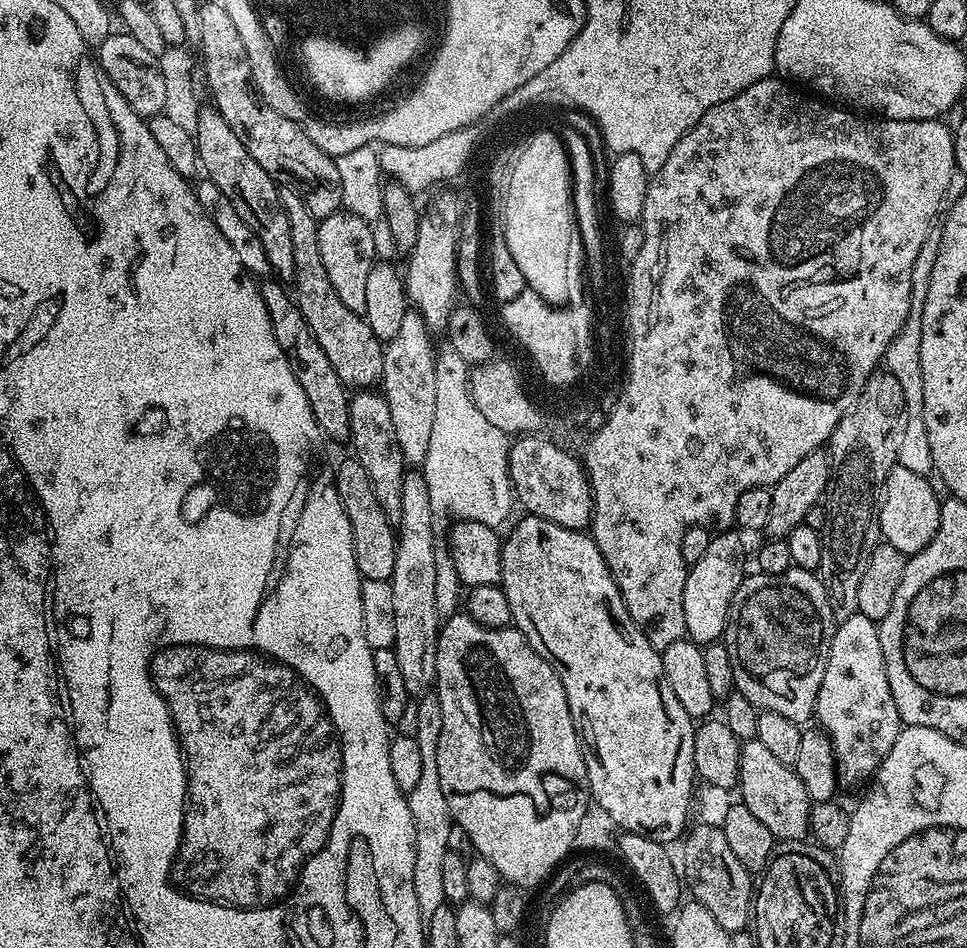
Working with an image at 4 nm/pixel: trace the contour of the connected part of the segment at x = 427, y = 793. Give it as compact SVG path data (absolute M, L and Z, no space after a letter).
M426 694L418 702L418 728L416 741L422 749L422 778L414 790L406 793L410 806L410 818L414 818L414 895L418 897L418 914L424 925L430 922L438 906L445 904L442 890L442 861L453 847L454 821L446 806L446 794L442 794L442 782L438 778L436 747L442 730L442 706L434 694Z

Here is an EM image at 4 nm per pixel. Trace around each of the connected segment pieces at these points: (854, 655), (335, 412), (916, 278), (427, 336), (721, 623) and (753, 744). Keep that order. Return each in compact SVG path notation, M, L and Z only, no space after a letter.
M856 613L836 625L826 674L822 674L822 686L818 690L814 720L828 733L832 743L839 783L871 781L886 754L890 754L890 746L894 746L898 738L902 721L898 706L894 706L894 694L890 694L890 678L886 678L880 629L865 615Z
M264 278L259 281L262 302L270 314L270 322L274 330L274 338L278 338L278 346L286 354L286 358L296 370L298 386L306 393L306 402L310 402L310 410L314 414L316 424L325 437L332 440L350 441L350 399L349 389L338 378L338 370L330 366L330 358L326 358L326 350L318 346L306 318L302 318L302 310L296 304L295 295L288 292L283 283L275 278Z
M929 234L926 242L922 242L922 250L918 250L918 258L914 262L912 275L912 293L910 294L910 314L904 323L904 329L892 339L882 361L883 367L902 386L906 419L902 442L898 446L896 463L906 470L914 470L914 474L928 476L933 471L930 442L926 438L924 425L924 407L922 406L922 306L926 302L926 290L930 290L930 274L934 274L934 262L938 258L940 237Z
M415 310L402 318L398 334L384 344L382 362L382 395L390 406L390 419L394 421L394 434L402 446L404 463L408 466L423 465L426 450L430 447L430 433L434 427L434 405L437 404L434 387L436 357L432 348L433 333Z
M720 530L713 535L703 558L691 564L682 594L682 610L686 610L686 636L701 646L717 643L728 627L728 615L734 594L744 581L744 540L736 530Z
M755 739L745 740L740 745L739 792L739 803L744 804L750 814L755 814L777 841L804 840L809 835L813 801L808 799L802 778L798 778L793 765L781 762L769 748Z

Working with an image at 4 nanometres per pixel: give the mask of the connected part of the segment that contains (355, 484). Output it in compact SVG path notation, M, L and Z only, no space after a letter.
M354 458L344 460L335 465L334 479L338 498L346 510L346 518L350 518L350 530L354 542L354 558L365 580L391 580L396 561L397 529L388 521L386 514L382 514L382 506L378 506L378 498L374 498L374 489L370 486L370 478L362 462Z

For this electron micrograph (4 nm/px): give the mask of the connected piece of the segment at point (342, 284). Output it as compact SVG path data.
M343 210L319 221L316 230L322 266L326 266L326 274L334 286L334 294L342 298L347 308L361 314L366 310L366 281L372 265L378 260L372 230L373 225L369 221L358 218L358 214Z

